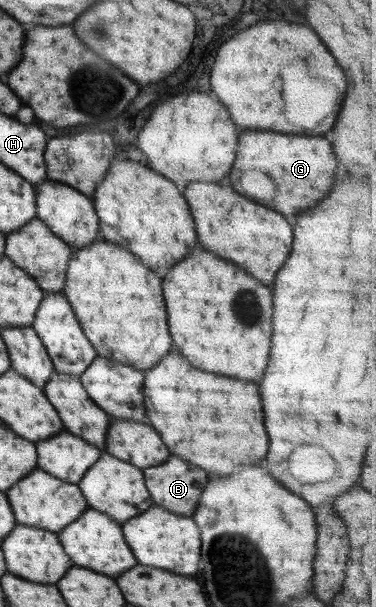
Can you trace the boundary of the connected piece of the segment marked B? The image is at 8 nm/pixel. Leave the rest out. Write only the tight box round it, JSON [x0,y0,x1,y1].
[142,457,208,518]

